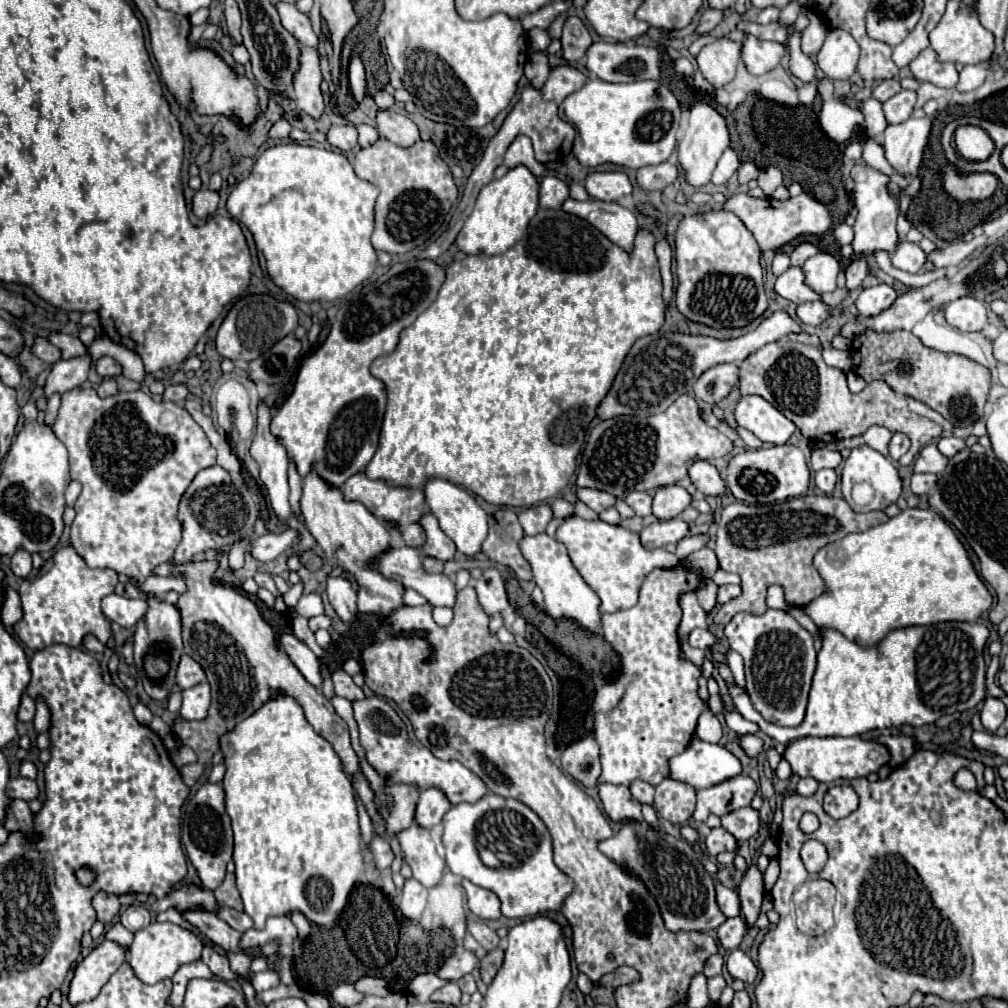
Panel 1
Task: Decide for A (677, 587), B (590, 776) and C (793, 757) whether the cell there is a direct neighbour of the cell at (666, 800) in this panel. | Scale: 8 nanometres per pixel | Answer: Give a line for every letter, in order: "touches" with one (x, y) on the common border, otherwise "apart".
A: touches (661, 780)
B: apart
C: apart

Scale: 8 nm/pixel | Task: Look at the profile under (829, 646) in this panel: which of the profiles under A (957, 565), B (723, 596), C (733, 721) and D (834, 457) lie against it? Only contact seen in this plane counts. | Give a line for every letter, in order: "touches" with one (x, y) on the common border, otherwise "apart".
A: touches (893, 630)
B: apart
C: touches (748, 720)
D: apart

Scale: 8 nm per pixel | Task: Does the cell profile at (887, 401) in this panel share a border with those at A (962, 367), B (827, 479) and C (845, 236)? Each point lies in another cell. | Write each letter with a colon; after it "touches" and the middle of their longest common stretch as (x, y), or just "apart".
A: touches (888, 386)
B: apart
C: apart

